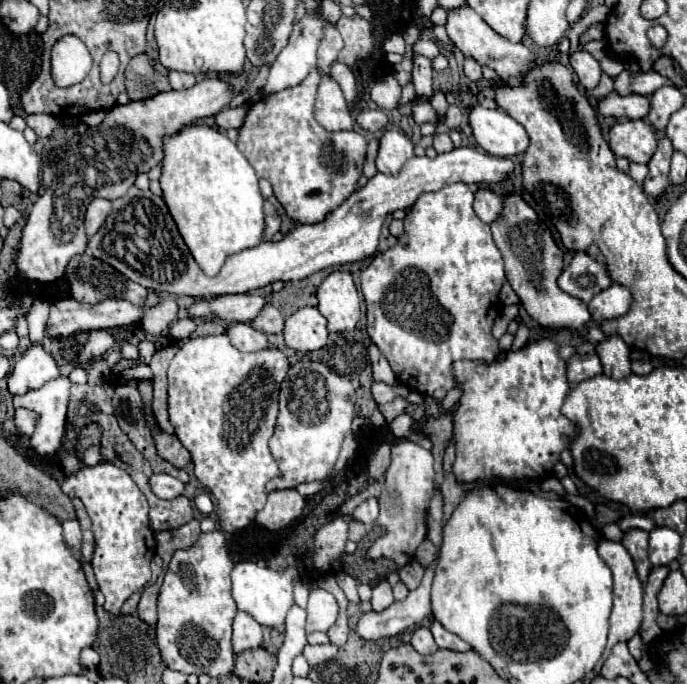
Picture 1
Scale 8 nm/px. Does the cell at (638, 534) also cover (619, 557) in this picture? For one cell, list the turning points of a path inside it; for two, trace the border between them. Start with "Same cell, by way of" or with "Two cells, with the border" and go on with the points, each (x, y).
Two cells, with the border (621, 542), (632, 556), (636, 573), (644, 584)

